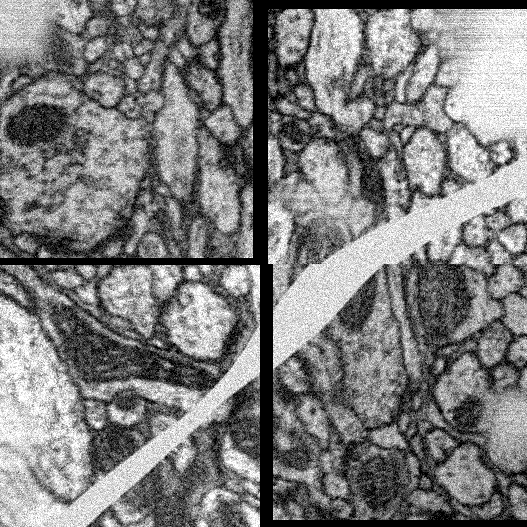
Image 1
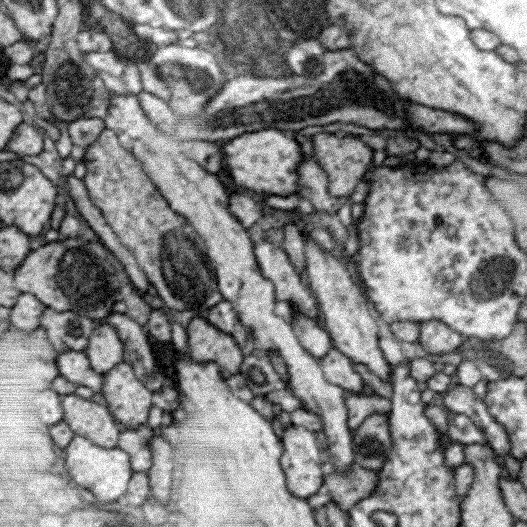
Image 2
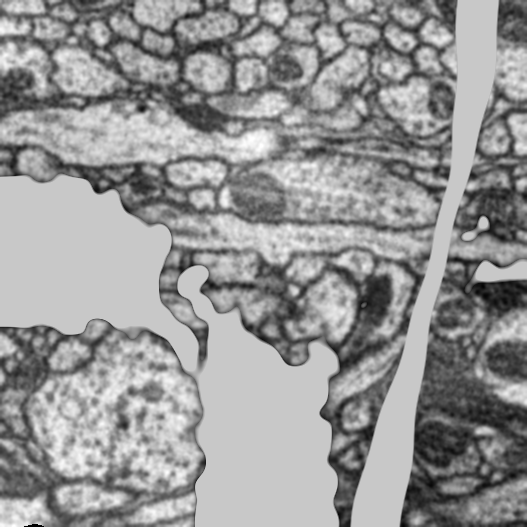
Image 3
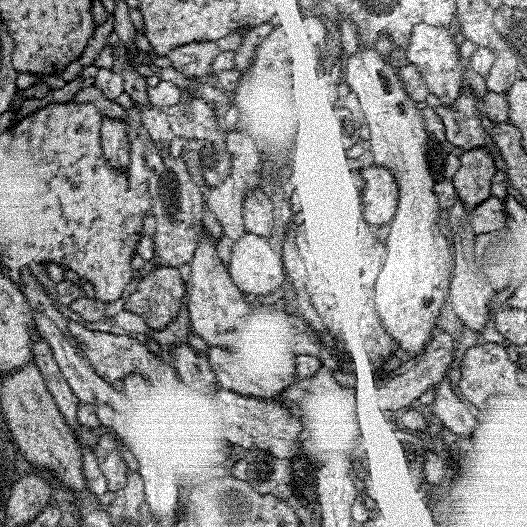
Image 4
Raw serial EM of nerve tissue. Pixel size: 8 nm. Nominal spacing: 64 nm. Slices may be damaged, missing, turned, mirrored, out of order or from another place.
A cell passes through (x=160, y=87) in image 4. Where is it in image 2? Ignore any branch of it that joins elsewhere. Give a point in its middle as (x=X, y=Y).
(x=420, y=369)

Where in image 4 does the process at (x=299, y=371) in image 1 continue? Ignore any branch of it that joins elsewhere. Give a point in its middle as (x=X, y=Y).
(x=307, y=365)

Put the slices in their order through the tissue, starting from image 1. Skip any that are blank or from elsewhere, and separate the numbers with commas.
1, 2, 3, 4

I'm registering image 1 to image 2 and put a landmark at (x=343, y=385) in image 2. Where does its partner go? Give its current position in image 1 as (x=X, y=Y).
(x=212, y=82)

